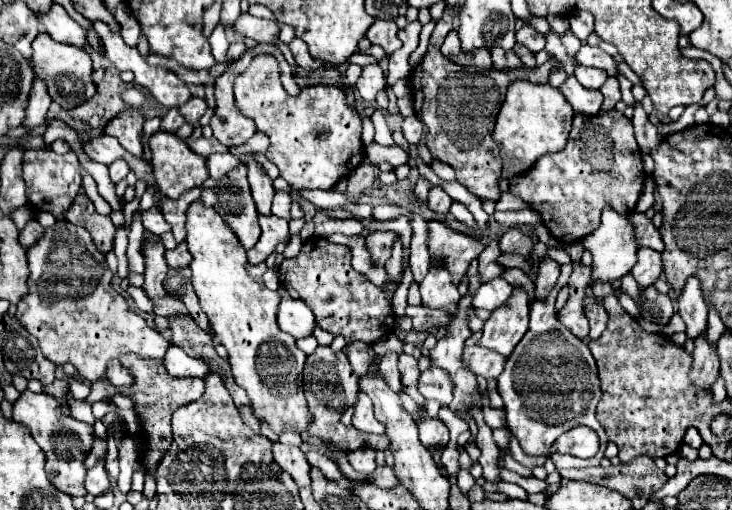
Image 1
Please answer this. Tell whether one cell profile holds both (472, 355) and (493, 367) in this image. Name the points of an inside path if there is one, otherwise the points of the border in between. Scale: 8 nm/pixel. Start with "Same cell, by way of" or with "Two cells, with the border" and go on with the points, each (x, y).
Same cell, by way of (483, 370)

